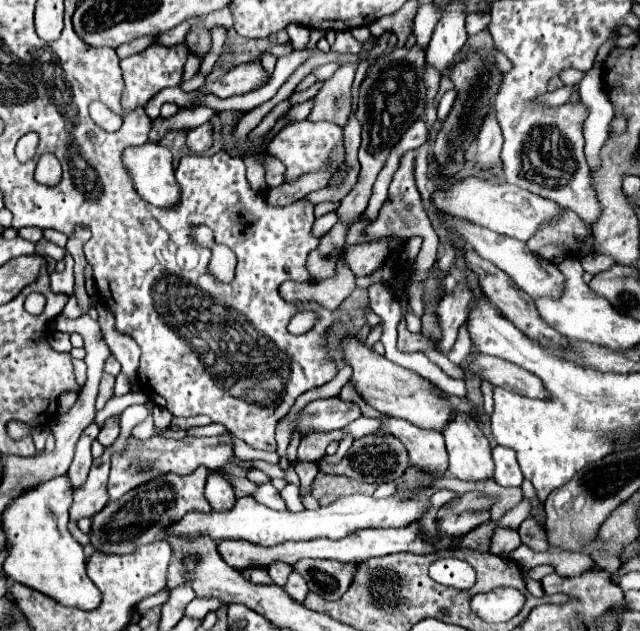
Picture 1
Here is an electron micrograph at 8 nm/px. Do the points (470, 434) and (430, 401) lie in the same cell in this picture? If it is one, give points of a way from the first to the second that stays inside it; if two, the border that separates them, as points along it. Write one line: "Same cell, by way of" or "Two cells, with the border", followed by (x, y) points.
Two cells, with the border (442, 431), (447, 427), (455, 411), (461, 410), (472, 415)

